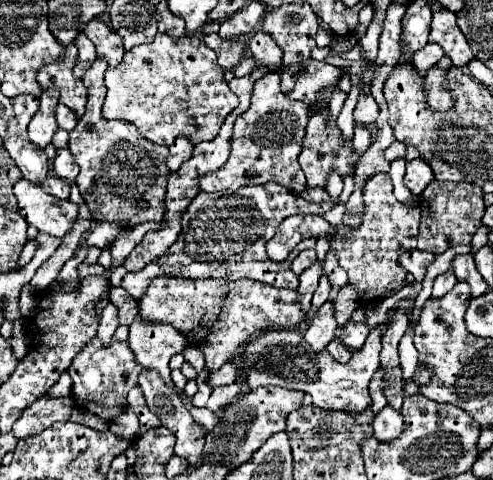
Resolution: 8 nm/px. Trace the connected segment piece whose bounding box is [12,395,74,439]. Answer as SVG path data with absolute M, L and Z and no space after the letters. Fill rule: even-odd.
M42 397L38 401L34 401L24 413L22 417L14 423L12 433L18 439L26 439L32 437L40 431L44 431L46 427L50 427L56 421L68 421L70 413L72 413L72 399L70 397L60 397L60 399L50 399L50 397Z

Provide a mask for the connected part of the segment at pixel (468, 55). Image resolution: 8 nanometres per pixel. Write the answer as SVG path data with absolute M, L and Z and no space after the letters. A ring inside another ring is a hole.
M434 11L430 41L442 45L444 53L452 59L456 67L464 67L474 59L474 53L456 23L456 15L450 11Z

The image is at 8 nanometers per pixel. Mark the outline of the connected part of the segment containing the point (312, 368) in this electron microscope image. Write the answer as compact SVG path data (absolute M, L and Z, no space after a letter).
M386 325L376 327L362 349L354 351L348 365L334 363L330 359L328 351L314 351L302 337L302 333L294 329L278 329L278 331L266 331L264 335L258 335L244 347L240 353L242 361L242 377L244 381L256 389L264 385L278 385L286 389L298 389L304 393L310 393L316 407L322 409L346 409L346 411L364 411L370 405L370 393L368 393L368 381L376 373L380 359L380 337Z

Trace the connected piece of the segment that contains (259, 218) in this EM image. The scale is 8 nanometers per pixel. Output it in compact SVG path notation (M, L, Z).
M266 183L266 185L254 185L254 187L242 187L234 191L232 195L218 195L218 193L200 193L192 207L188 207L186 215L182 217L182 233L176 239L176 243L166 251L164 257L158 261L146 265L138 273L126 273L122 279L122 287L134 297L140 299L146 293L148 283L152 283L154 277L174 273L182 275L184 279L254 279L260 283L268 283L272 287L284 287L284 289L296 289L298 277L290 271L292 261L296 255L304 249L312 249L316 239L302 241L292 255L282 261L274 263L266 255L266 243L274 237L278 225L298 213L316 213L322 215L324 211L332 209L332 203L310 203L292 191L284 189L278 183Z

